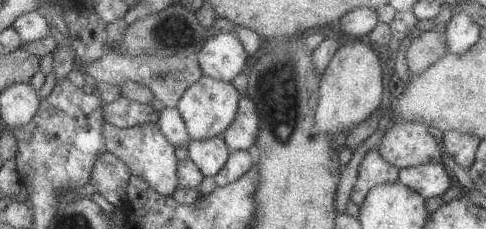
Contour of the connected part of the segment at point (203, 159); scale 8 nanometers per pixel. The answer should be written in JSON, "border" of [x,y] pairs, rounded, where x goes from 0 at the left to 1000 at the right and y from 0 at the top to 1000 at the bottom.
{"border":[[[455,585],[426,611],[391,611],[383,646],[385,686],[407,747],[430,769],[444,764],[457,738],[473,664]]]}

